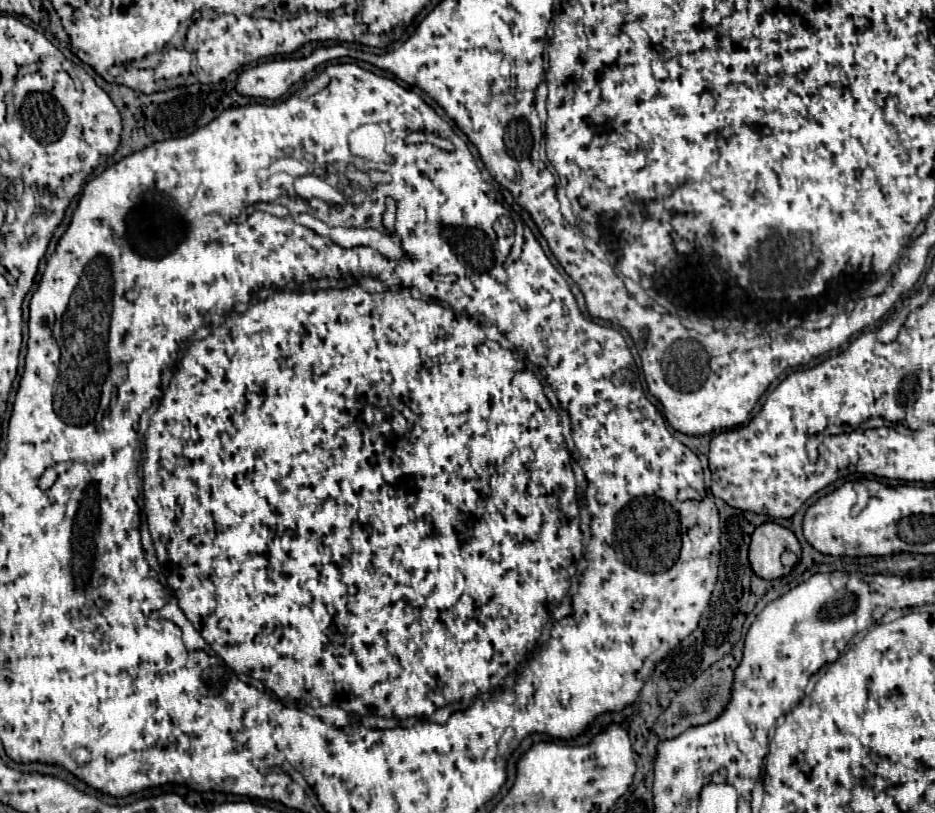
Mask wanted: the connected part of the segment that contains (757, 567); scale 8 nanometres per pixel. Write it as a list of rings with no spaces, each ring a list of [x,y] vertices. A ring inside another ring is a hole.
[[[765,522],[757,526],[749,546],[749,562],[753,572],[765,580],[787,574],[785,566],[781,564],[781,554],[785,550],[791,550],[795,554],[801,552],[795,534],[789,528],[775,522]]]

